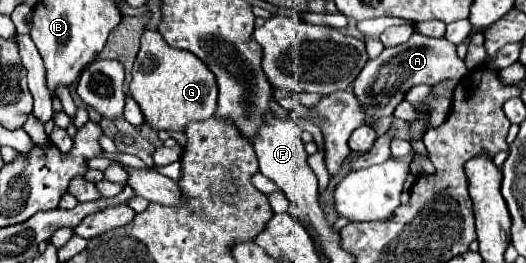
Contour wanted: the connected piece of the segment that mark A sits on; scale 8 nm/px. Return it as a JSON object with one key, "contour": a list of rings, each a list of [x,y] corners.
{"contour":[[[413,32],[413,36],[395,48],[385,48],[375,60],[369,60],[361,70],[359,78],[353,82],[353,94],[357,94],[359,104],[363,106],[365,120],[363,124],[373,126],[377,120],[387,118],[395,112],[395,106],[403,102],[409,88],[417,84],[437,84],[447,78],[461,80],[469,74],[465,62],[457,56],[455,46],[445,38],[429,38]]]}

